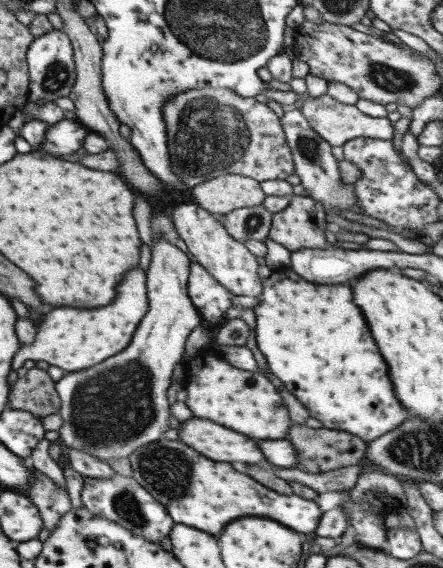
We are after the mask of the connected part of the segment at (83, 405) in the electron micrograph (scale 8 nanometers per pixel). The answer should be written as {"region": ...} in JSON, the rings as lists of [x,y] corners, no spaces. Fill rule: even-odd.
{"region":[[[152,235],[150,248],[150,266],[146,270],[146,298],[148,311],[140,320],[130,344],[110,358],[106,364],[100,362],[90,368],[77,370],[73,373],[64,373],[55,382],[55,391],[60,399],[58,416],[62,420],[58,430],[62,444],[67,449],[76,449],[91,454],[95,459],[106,461],[109,458],[120,460],[126,458],[138,447],[160,440],[162,432],[168,430],[168,388],[170,376],[176,363],[180,363],[184,353],[187,336],[195,326],[203,324],[187,296],[186,282],[189,273],[189,264],[186,253],[177,246],[170,244],[158,235]]]}

